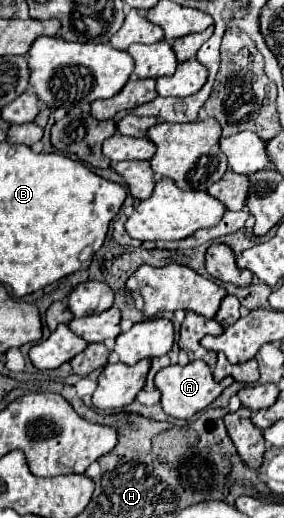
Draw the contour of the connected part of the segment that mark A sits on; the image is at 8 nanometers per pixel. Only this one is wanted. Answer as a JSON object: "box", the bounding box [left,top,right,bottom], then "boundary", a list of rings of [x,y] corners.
{"box":[156,360,234,418],"boundary":[[[194,360],[194,362],[188,362],[186,366],[168,366],[168,368],[162,368],[158,374],[156,374],[156,386],[158,390],[162,392],[162,408],[168,416],[174,416],[174,418],[192,418],[196,412],[204,410],[212,400],[216,400],[220,396],[220,392],[224,388],[228,388],[230,384],[234,382],[232,376],[224,378],[222,382],[216,382],[212,378],[212,372],[210,368],[206,366],[206,362],[202,360]]]}

